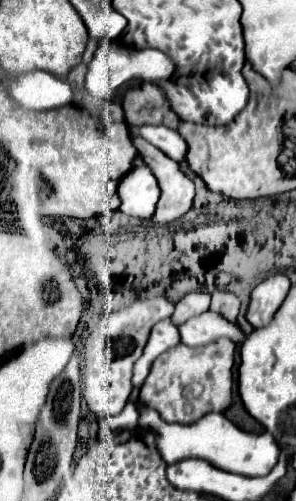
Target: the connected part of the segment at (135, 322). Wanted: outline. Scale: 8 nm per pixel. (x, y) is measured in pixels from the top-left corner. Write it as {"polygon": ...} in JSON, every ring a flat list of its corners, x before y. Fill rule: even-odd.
{"polygon":[[168,298,138,300,128,308,106,314,106,320,98,324,82,344,82,382,84,382,84,400,98,418,118,416,128,402,132,392,132,364,140,358,142,348,148,340,152,326,164,318,170,318,174,304]]}

